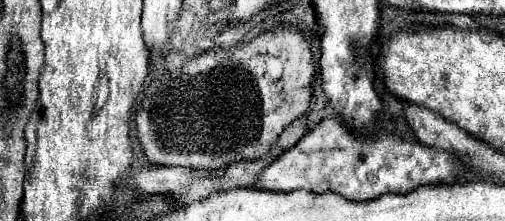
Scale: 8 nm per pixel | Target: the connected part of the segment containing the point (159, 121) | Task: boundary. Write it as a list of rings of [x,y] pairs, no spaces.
[[[284,28],[284,30],[266,31],[248,43],[241,43],[230,48],[222,48],[222,46],[214,46],[202,54],[196,54],[192,58],[188,58],[182,68],[178,72],[170,72],[164,74],[160,80],[152,80],[148,90],[146,90],[146,98],[136,114],[136,128],[138,128],[138,140],[148,156],[150,162],[154,164],[162,164],[162,166],[192,166],[192,168],[222,168],[228,166],[232,162],[238,160],[256,160],[262,158],[270,152],[270,148],[276,146],[278,136],[282,134],[282,130],[292,124],[298,116],[302,116],[308,108],[310,96],[312,96],[312,80],[314,80],[314,64],[312,64],[312,50],[308,44],[308,38],[292,28]]]

